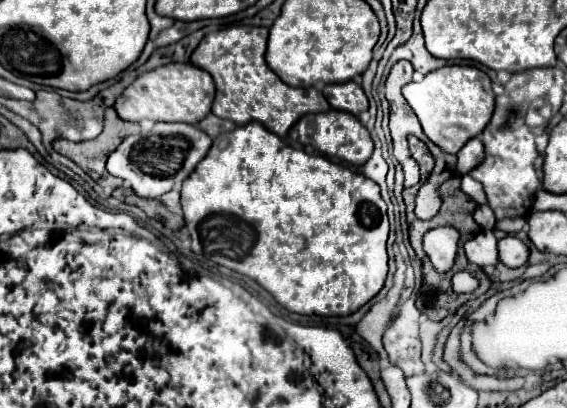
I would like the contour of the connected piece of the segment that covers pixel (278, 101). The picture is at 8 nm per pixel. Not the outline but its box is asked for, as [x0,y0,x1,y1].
[191,25,331,137]

